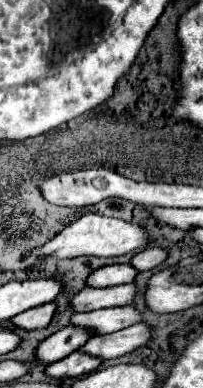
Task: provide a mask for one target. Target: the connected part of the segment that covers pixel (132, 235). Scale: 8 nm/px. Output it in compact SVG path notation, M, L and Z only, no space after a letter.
M88 213L88 215L82 215L78 221L74 221L72 225L68 225L62 233L58 233L52 241L42 245L36 253L44 255L44 257L58 257L58 259L80 257L80 255L120 257L120 255L126 255L126 253L136 251L140 247L146 247L148 243L150 243L150 235L142 225L128 223L128 221L122 221L116 217L104 217L104 215Z

